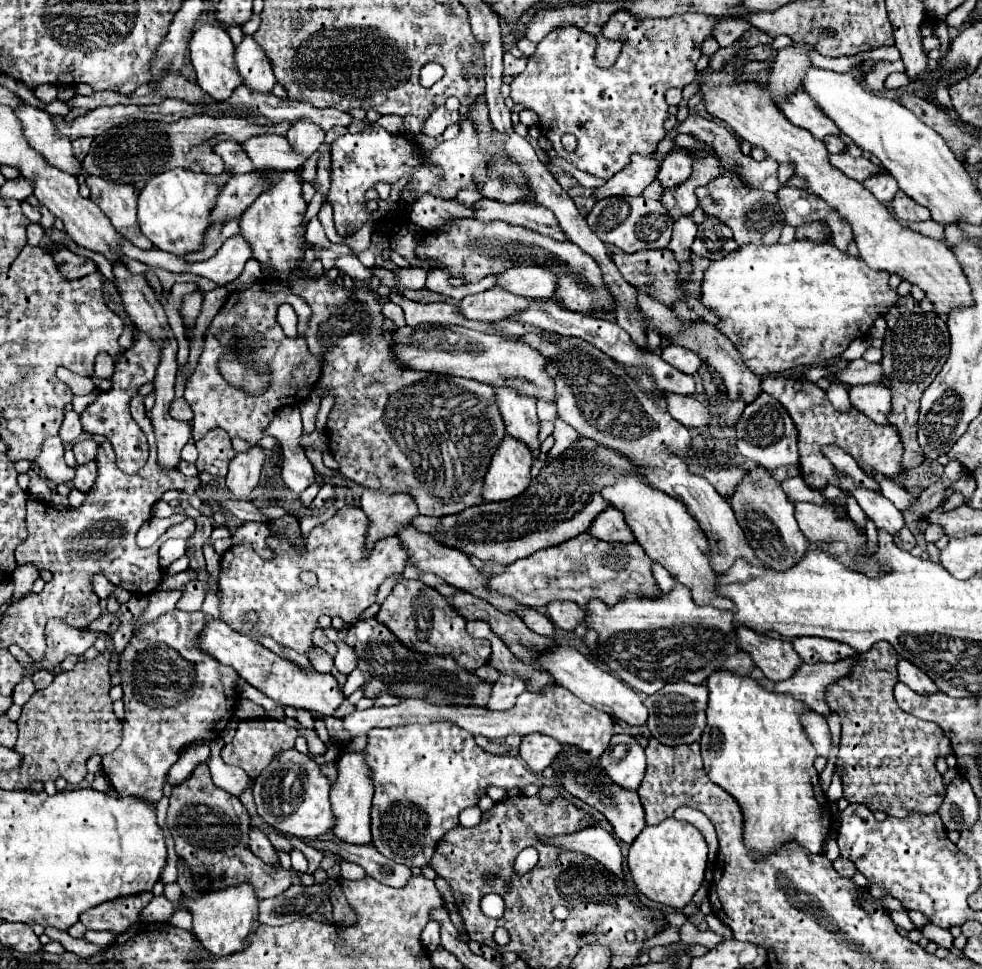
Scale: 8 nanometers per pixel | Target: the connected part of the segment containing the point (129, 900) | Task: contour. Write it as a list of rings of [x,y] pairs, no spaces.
[[[152,891],[138,893],[138,897],[118,897],[84,911],[80,921],[84,923],[86,929],[94,931],[108,929],[114,933],[124,933],[124,929],[138,923],[138,913],[148,905],[152,897],[154,897]]]

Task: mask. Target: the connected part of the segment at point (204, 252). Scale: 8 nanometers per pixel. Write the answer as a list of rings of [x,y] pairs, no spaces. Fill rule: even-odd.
[[[240,217],[238,219],[230,219],[230,221],[216,221],[210,229],[208,229],[208,237],[206,237],[206,243],[200,251],[196,253],[188,253],[184,255],[182,259],[186,261],[204,261],[204,259],[210,259],[216,255],[216,251],[222,247],[222,243],[232,237],[232,235],[238,235],[238,223],[240,223]]]

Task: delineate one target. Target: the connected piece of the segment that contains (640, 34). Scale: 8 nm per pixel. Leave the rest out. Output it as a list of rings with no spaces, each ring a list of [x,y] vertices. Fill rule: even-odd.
[[[618,11],[602,27],[602,35],[606,39],[622,41],[622,53],[610,69],[598,69],[594,65],[596,37],[576,27],[556,29],[538,43],[536,53],[528,57],[524,73],[514,77],[514,81],[510,83],[510,97],[514,99],[514,103],[520,103],[540,115],[540,133],[552,141],[560,157],[594,177],[610,179],[630,163],[632,153],[652,155],[656,151],[658,143],[666,135],[664,121],[668,119],[668,103],[664,99],[664,93],[670,87],[682,89],[694,81],[696,61],[702,55],[700,45],[706,37],[712,35],[712,29],[720,19],[722,17],[708,17],[700,13],[684,13],[668,19],[636,19],[628,11]],[[566,133],[572,133],[578,141],[572,153],[564,151],[560,143],[562,135]]]

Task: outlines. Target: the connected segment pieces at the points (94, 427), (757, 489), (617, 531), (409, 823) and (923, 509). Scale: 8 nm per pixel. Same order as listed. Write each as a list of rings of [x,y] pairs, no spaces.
[[[138,333],[136,341],[132,343],[130,349],[126,349],[114,363],[114,375],[110,377],[112,381],[112,389],[110,391],[100,391],[100,395],[96,397],[96,401],[92,401],[84,413],[80,415],[82,421],[82,429],[86,433],[92,435],[102,435],[106,437],[114,451],[116,451],[116,461],[118,467],[124,473],[136,473],[138,469],[142,469],[142,465],[148,459],[148,443],[146,443],[146,435],[140,431],[140,427],[134,423],[134,419],[130,417],[130,399],[134,395],[138,395],[138,389],[144,383],[152,383],[154,375],[156,375],[156,367],[160,361],[160,349],[156,347],[156,343],[146,335],[146,333]]]
[[[750,469],[738,491],[728,499],[728,503],[732,505],[748,543],[756,551],[756,557],[762,559],[768,567],[776,571],[792,569],[792,565],[796,565],[796,561],[804,557],[804,549],[808,549],[808,539],[800,533],[800,527],[794,519],[794,505],[788,501],[782,487],[764,469]]]
[[[606,509],[602,511],[596,521],[592,523],[590,535],[602,541],[618,541],[618,543],[634,543],[636,539],[632,533],[628,533],[628,525],[624,525],[624,517],[620,517],[618,509]]]
[[[450,721],[372,729],[372,733],[368,733],[366,761],[374,785],[372,843],[384,857],[406,867],[428,865],[428,855],[424,851],[434,851],[444,833],[458,825],[458,813],[478,803],[478,789],[486,789],[488,785],[498,785],[502,789],[524,789],[530,783],[536,783],[538,787],[542,785],[540,775],[530,773],[522,759],[512,755],[496,757],[480,749],[470,733]]]
[[[942,481],[932,483],[928,489],[924,489],[922,497],[918,497],[918,501],[914,503],[914,509],[904,511],[904,521],[914,523],[914,519],[920,519],[920,515],[930,513],[932,509],[940,507],[946,501],[946,489],[948,489],[948,485]]]

